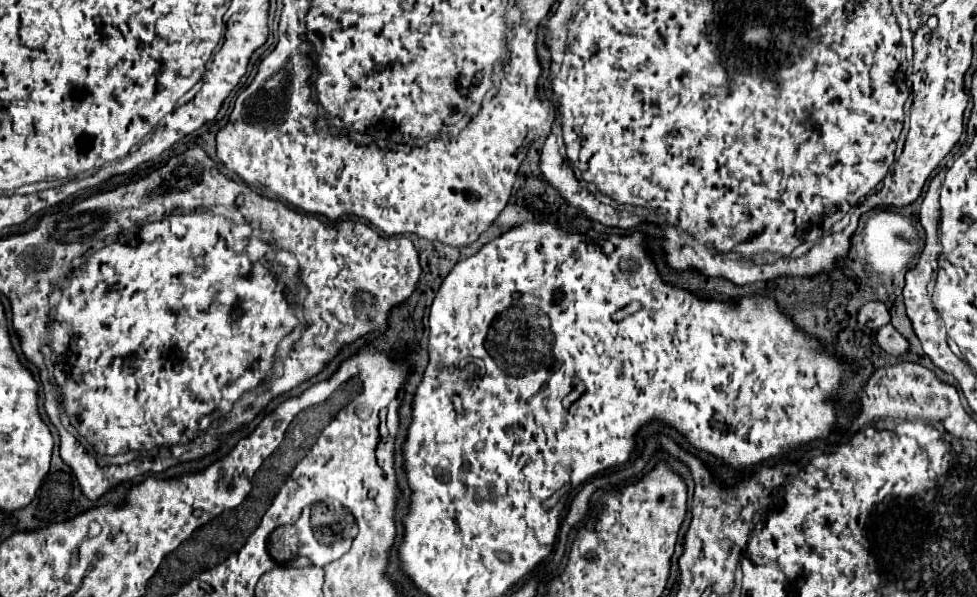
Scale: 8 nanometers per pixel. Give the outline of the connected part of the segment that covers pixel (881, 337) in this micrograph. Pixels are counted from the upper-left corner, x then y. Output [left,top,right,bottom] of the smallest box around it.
[877,325,909,355]

